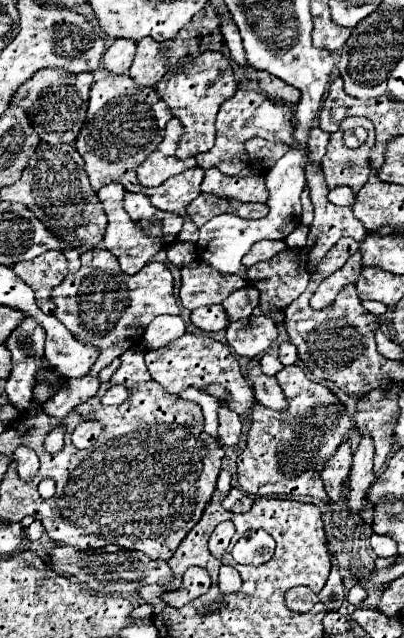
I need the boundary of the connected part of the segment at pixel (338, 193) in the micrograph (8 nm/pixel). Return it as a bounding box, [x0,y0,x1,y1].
[329,187,355,207]

